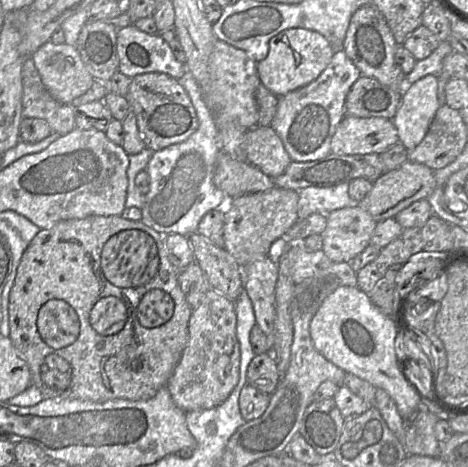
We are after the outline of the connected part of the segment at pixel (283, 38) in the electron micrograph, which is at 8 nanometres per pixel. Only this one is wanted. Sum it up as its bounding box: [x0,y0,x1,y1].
[256,28,334,97]

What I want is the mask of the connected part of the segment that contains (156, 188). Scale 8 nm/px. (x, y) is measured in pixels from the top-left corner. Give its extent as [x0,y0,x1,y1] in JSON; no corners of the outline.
[141,74,230,236]

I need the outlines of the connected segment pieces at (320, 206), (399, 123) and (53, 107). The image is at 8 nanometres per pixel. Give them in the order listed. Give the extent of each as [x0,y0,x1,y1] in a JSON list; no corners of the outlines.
[[297,183,355,220],[392,75,440,150],[22,58,76,135]]

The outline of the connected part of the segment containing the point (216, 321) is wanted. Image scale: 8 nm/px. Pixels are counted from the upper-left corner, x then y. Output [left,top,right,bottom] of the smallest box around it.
[167,288,240,412]

